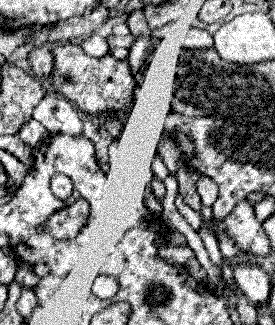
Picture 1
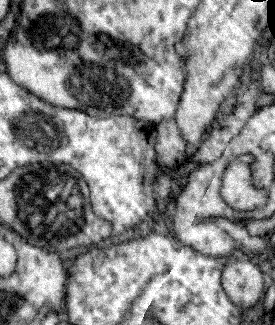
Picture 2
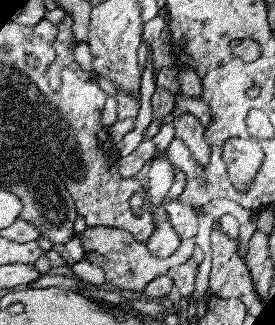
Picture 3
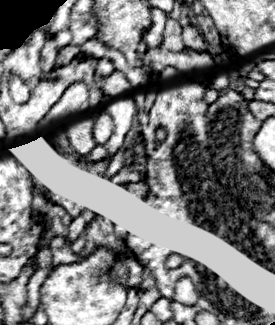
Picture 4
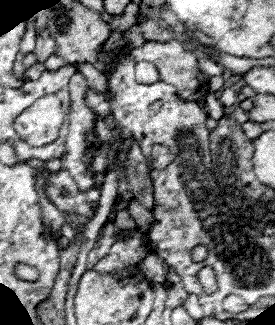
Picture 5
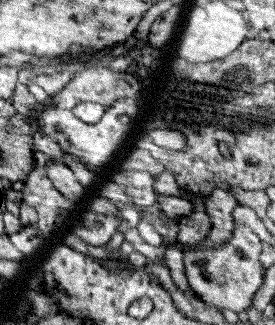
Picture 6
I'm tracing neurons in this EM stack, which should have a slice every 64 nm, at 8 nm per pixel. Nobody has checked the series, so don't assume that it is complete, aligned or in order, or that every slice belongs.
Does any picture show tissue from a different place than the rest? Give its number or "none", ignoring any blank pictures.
2

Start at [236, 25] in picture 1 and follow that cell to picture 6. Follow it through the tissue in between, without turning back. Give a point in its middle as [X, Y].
[202, 35]

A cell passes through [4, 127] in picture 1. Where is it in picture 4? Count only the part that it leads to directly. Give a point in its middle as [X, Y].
[173, 38]

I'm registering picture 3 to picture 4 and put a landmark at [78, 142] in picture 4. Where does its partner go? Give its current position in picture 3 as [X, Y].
[187, 125]

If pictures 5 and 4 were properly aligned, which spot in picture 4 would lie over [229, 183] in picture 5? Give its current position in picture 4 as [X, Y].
[224, 162]

